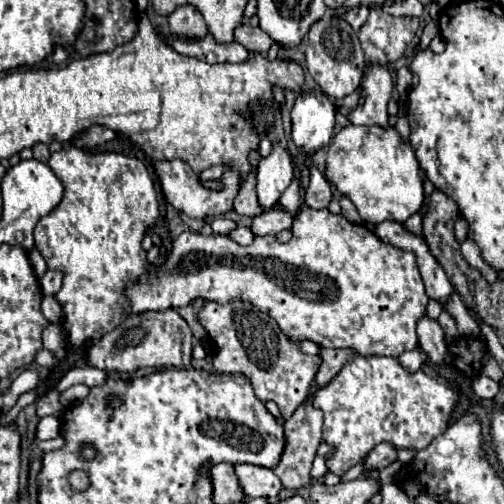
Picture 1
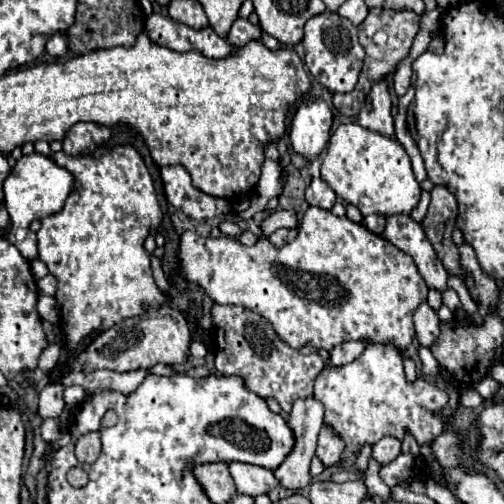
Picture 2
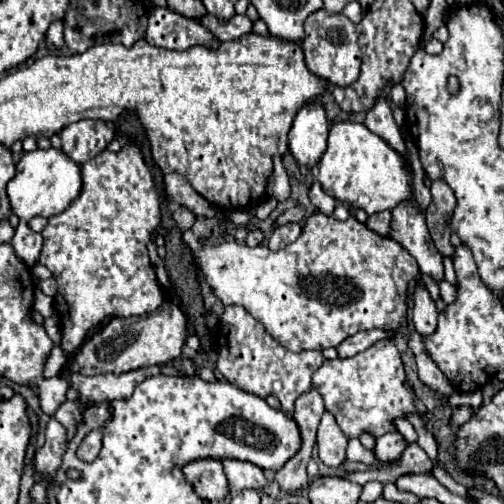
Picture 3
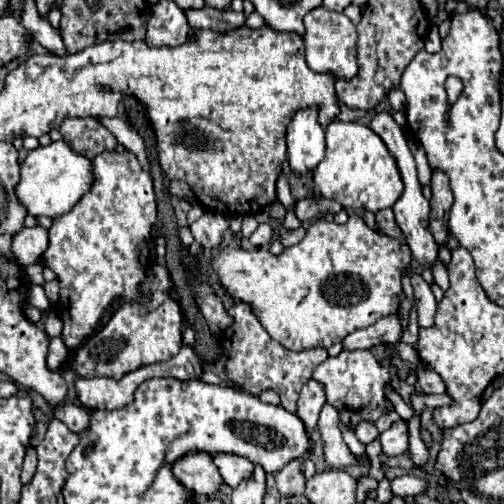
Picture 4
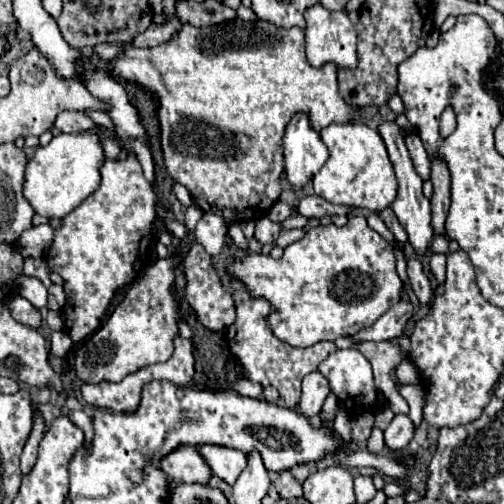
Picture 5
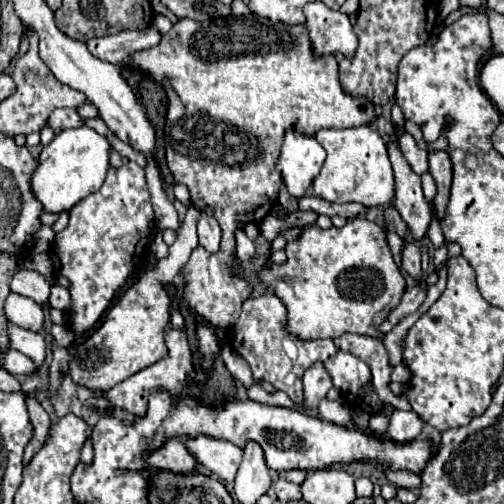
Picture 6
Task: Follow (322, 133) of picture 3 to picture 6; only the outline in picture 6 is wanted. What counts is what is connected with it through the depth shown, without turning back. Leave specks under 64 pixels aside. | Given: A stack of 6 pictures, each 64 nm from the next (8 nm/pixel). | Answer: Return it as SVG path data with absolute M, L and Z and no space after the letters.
M292 128L286 132L276 170L282 174L282 180L284 180L284 184L286 184L292 198L302 198L306 194L308 186L318 176L318 172L324 164L324 158L326 158L326 150L314 140L314 136L304 136L304 134L300 134Z

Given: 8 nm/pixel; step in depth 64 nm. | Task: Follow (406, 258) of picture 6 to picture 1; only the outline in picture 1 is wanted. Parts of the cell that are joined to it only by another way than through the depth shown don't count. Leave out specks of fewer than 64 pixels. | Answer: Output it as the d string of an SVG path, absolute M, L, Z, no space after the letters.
M424 314L418 320L416 334L420 348L430 356L430 360L434 364L446 364L446 338L440 324Z

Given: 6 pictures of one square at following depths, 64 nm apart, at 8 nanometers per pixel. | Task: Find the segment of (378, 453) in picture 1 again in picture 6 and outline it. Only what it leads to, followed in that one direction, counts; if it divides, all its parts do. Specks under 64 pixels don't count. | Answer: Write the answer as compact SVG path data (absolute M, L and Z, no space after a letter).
M394 410L390 414L390 426L386 436L396 442L408 442L414 440L424 426L424 420L414 410Z

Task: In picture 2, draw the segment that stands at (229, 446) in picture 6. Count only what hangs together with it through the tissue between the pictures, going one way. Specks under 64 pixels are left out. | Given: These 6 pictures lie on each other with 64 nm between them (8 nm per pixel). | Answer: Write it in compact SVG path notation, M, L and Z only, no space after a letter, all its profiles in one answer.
M230 462L228 468L230 468L230 476L236 484L236 490L240 494L258 496L258 494L266 494L278 486L278 480L274 478L274 474L262 466L244 464L244 462Z

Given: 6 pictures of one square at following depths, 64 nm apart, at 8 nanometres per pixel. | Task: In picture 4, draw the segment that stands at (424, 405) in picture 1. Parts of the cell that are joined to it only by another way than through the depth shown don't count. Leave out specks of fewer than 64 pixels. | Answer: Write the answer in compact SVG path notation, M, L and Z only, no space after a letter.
M342 350L338 356L330 356L314 370L314 378L326 386L326 398L334 408L338 408L340 422L352 430L358 422L376 422L382 414L392 410L390 400L384 396L384 384L392 382L392 366L378 364L370 350Z

